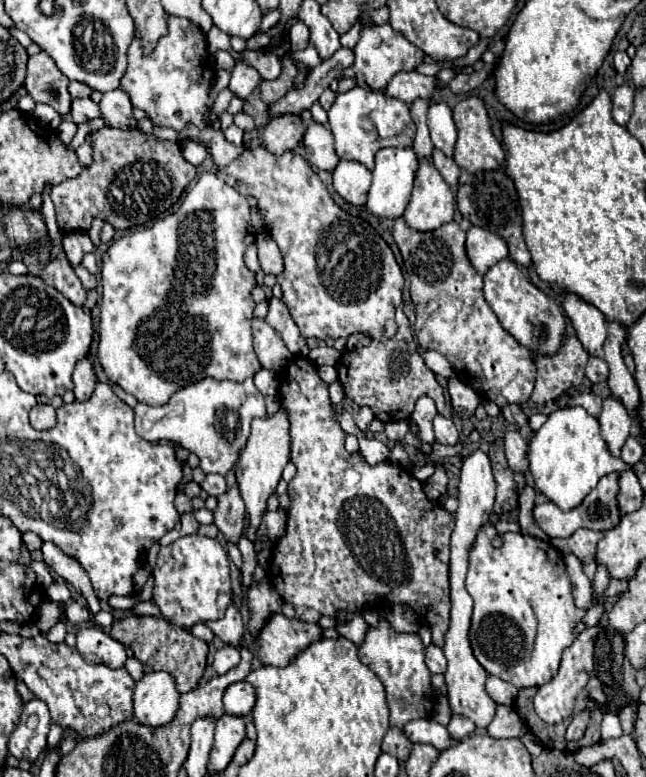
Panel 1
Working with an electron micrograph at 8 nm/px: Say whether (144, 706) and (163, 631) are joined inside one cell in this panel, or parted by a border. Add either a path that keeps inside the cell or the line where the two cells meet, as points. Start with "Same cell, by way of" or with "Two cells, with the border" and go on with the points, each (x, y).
Two cells, with the border (147, 669), (155, 671), (167, 670), (168, 672), (171, 672), (173, 674), (173, 677), (175, 678), (177, 689), (179, 690), (180, 694)

